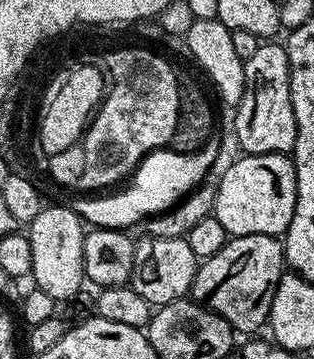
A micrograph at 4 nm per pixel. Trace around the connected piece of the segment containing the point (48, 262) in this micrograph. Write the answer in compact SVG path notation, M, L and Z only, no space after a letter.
M47 205L44 206L41 213L37 213L37 217L33 217L33 221L29 224L29 238L33 249L33 265L31 266L30 278L35 279L34 286L38 290L49 293L49 297L53 297L57 301L70 301L78 295L85 283L83 273L84 234L84 220L80 219L79 214L70 206L51 207L51 205Z

